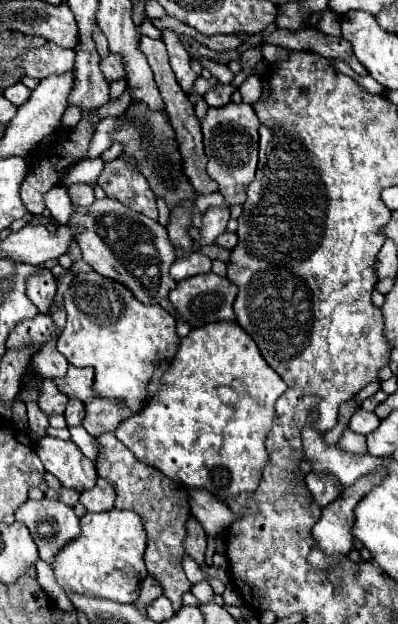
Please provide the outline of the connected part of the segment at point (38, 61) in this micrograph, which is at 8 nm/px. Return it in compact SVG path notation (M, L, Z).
M51 41L35 51L27 51L23 59L25 75L33 79L45 79L47 75L53 75L53 73L61 75L65 71L71 71L73 63L75 63L75 51L63 49Z

